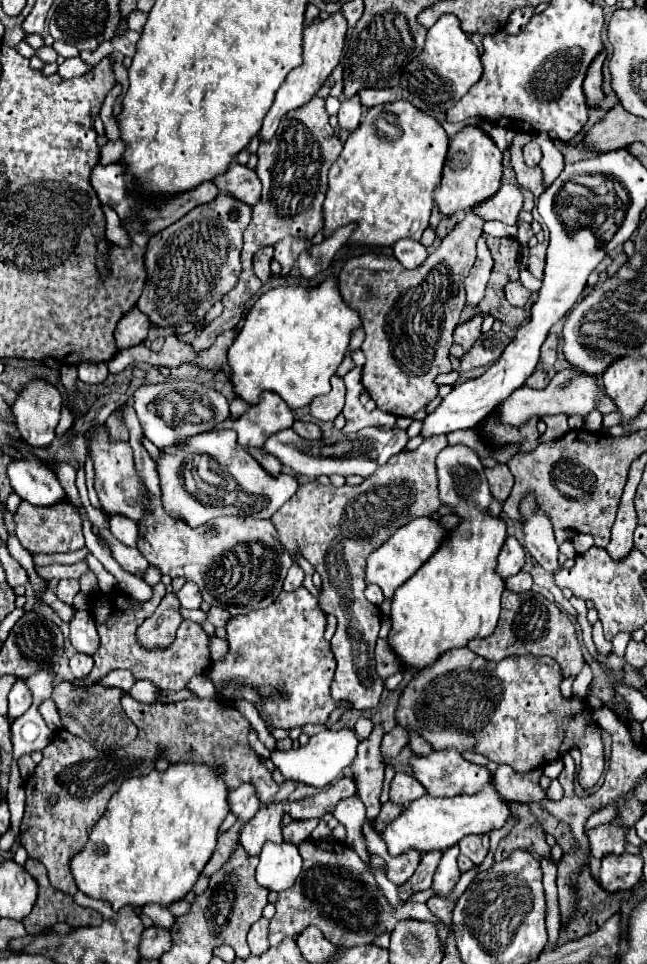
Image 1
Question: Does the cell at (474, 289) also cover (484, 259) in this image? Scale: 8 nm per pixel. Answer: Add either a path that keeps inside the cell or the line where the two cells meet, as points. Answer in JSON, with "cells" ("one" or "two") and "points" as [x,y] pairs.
{"cells":"one","points":[[479,274]]}

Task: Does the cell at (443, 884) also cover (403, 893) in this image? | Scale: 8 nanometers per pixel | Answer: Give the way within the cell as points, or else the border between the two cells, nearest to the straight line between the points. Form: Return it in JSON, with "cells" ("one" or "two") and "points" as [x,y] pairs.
{"cells":"two","points":[[432,887],[433,877],[436,868],[438,867],[440,860],[442,859],[443,851]]}

